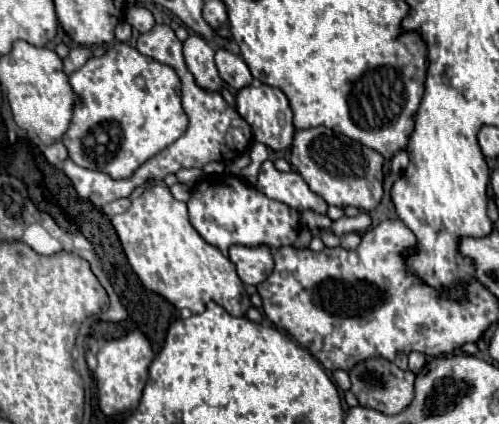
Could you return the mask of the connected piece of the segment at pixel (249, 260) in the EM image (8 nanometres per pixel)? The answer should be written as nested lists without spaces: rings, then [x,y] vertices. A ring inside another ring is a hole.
[[[231,246],[229,258],[237,268],[237,274],[243,284],[257,286],[263,282],[273,270],[273,256],[267,246],[247,248],[247,246]]]

